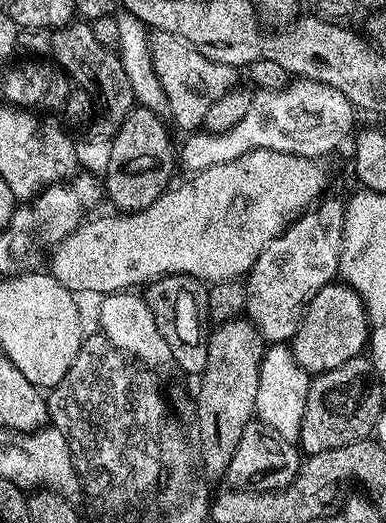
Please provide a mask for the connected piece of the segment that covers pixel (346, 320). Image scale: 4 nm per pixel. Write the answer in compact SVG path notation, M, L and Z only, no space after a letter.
M342 281L326 283L309 301L297 333L289 341L295 364L314 377L323 371L337 369L345 361L358 359L369 343L369 320L361 297Z

